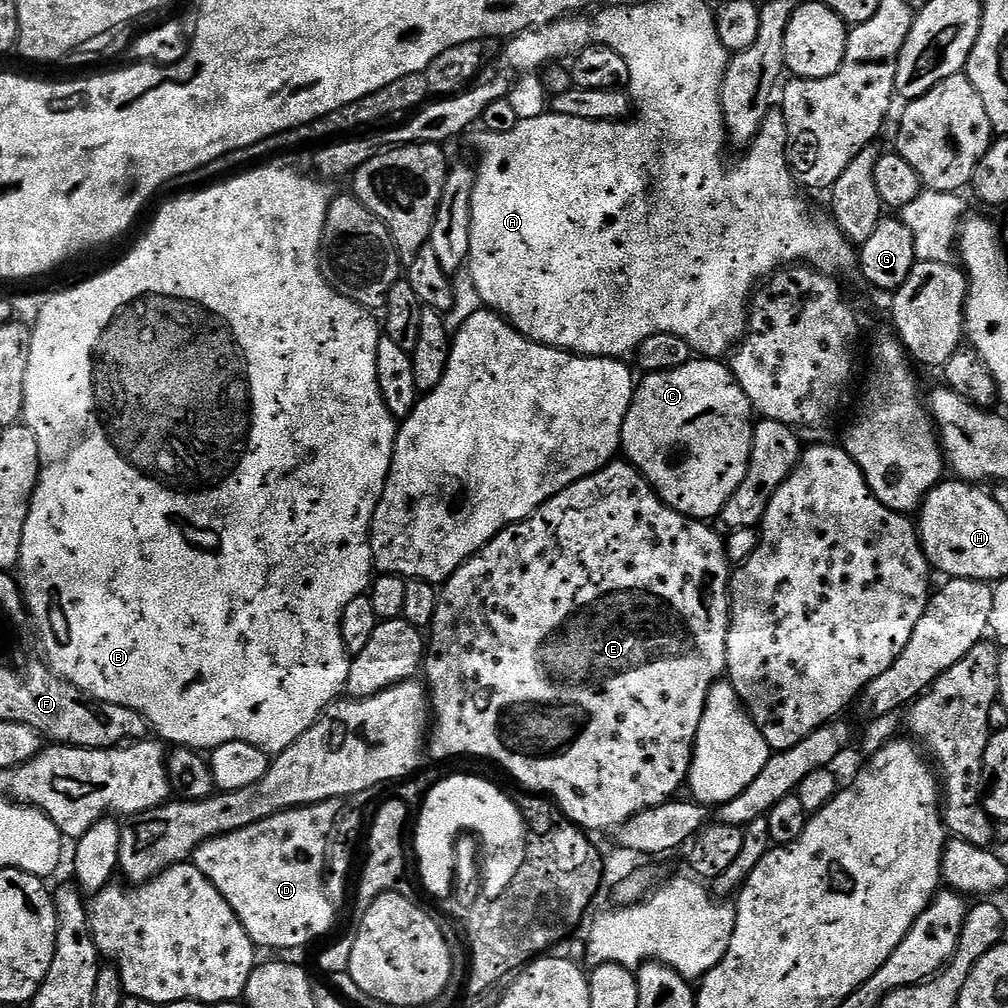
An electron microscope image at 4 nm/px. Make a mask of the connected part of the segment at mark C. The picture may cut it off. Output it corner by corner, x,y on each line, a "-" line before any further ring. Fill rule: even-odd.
693,358
688,363
678,366
669,372
649,372
643,377
644,381
635,385
630,402
630,410
626,410
626,422
622,422
622,434
620,435
620,447
622,456
627,463
632,464
648,480
648,484
662,497
664,503
670,505
676,512
684,516
690,516
693,520
712,522
719,517
720,512
730,502
730,494
742,486
742,478
746,478
746,470
750,462
750,450
752,449
752,430
754,427
754,413
752,404
746,398
742,386
732,377
732,369
727,363
716,358

